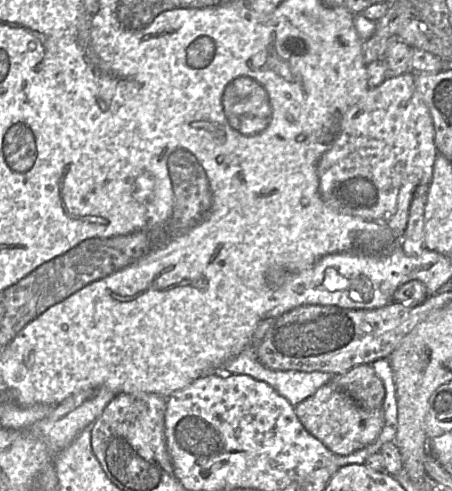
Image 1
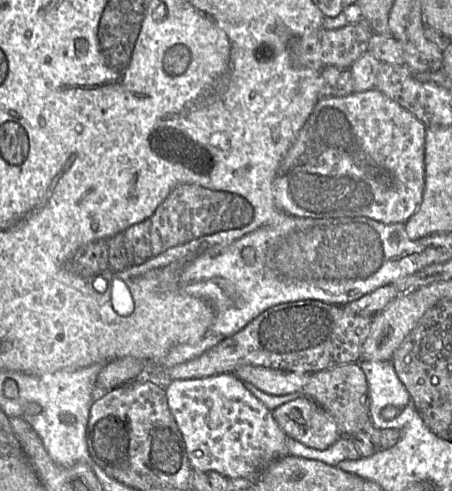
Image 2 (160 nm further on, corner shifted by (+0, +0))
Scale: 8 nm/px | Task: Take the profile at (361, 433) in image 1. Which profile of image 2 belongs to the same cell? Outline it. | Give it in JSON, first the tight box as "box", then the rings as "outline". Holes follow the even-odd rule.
{"box":[272,395,342,450],"outline":[[[304,395],[275,408],[272,414],[288,437],[314,449],[325,450],[342,437],[332,417]]]}

